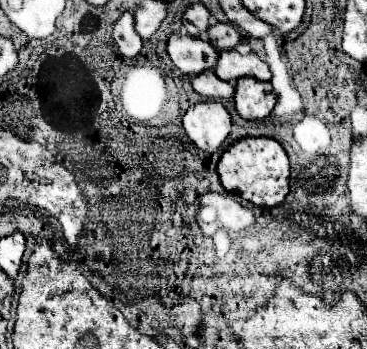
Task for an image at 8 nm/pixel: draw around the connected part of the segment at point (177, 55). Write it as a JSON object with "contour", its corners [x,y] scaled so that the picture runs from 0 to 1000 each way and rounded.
{"contour":[[[471,92],[455,109],[455,155],[499,212],[542,212],[580,201],[591,183],[591,143],[537,103]]]}

